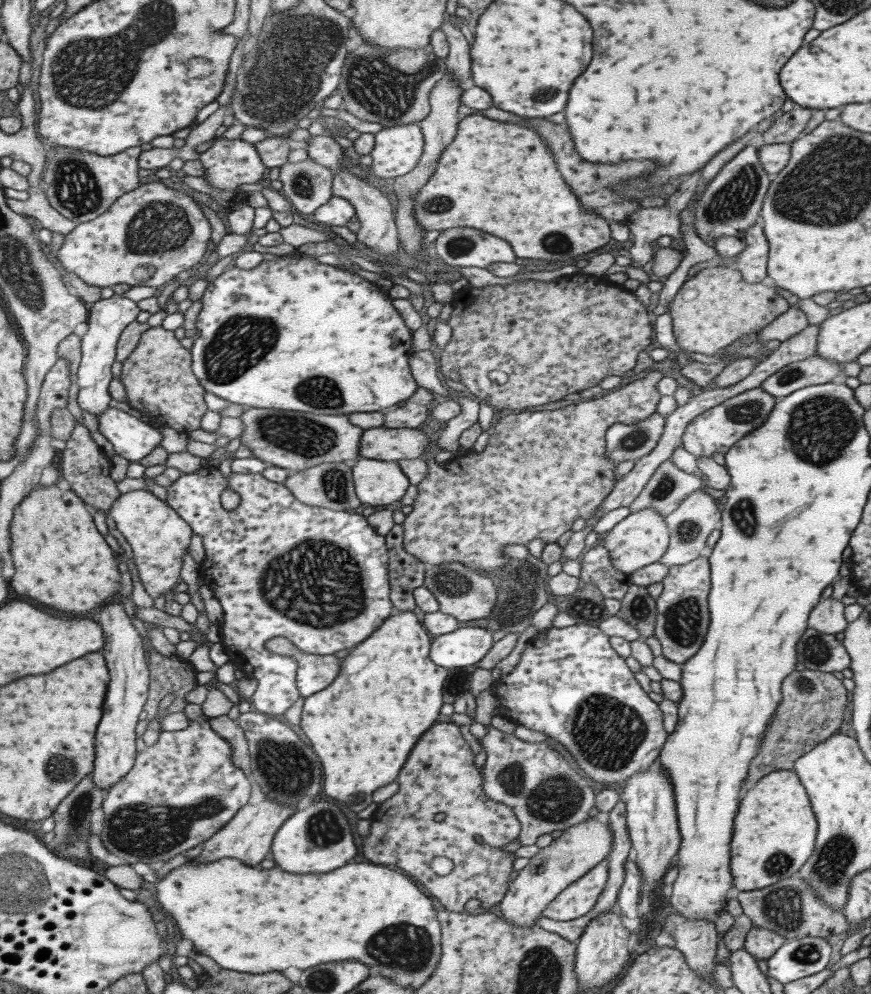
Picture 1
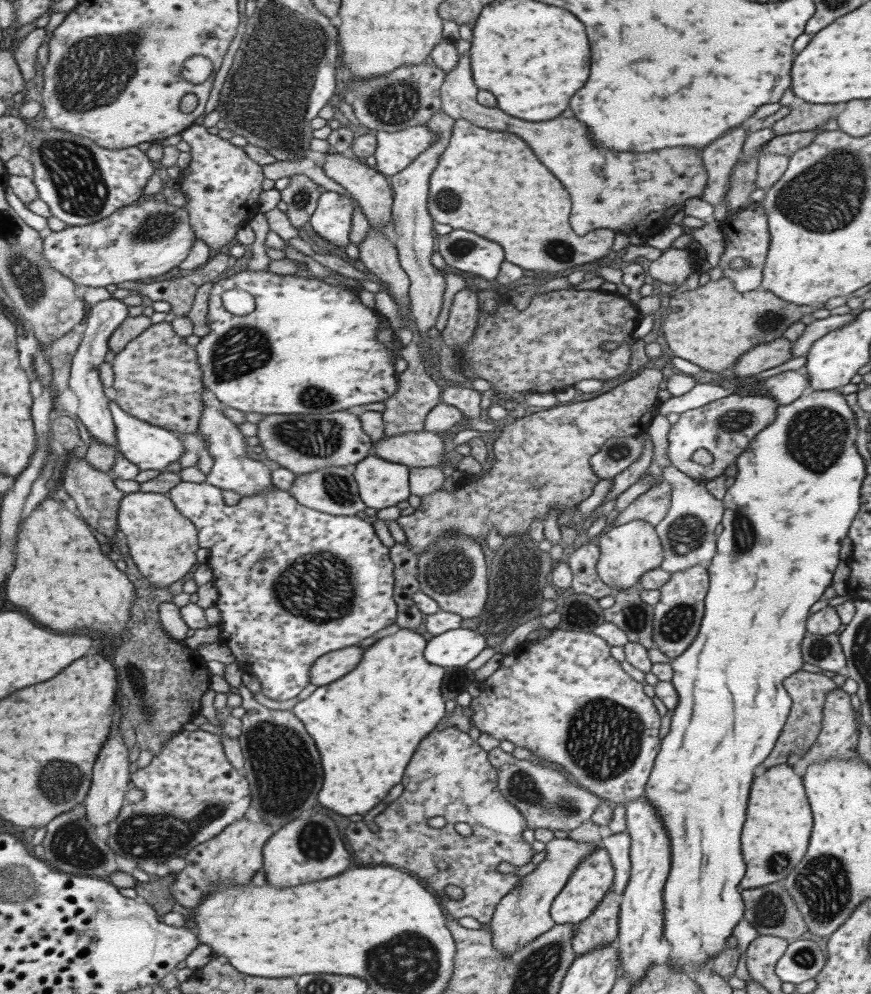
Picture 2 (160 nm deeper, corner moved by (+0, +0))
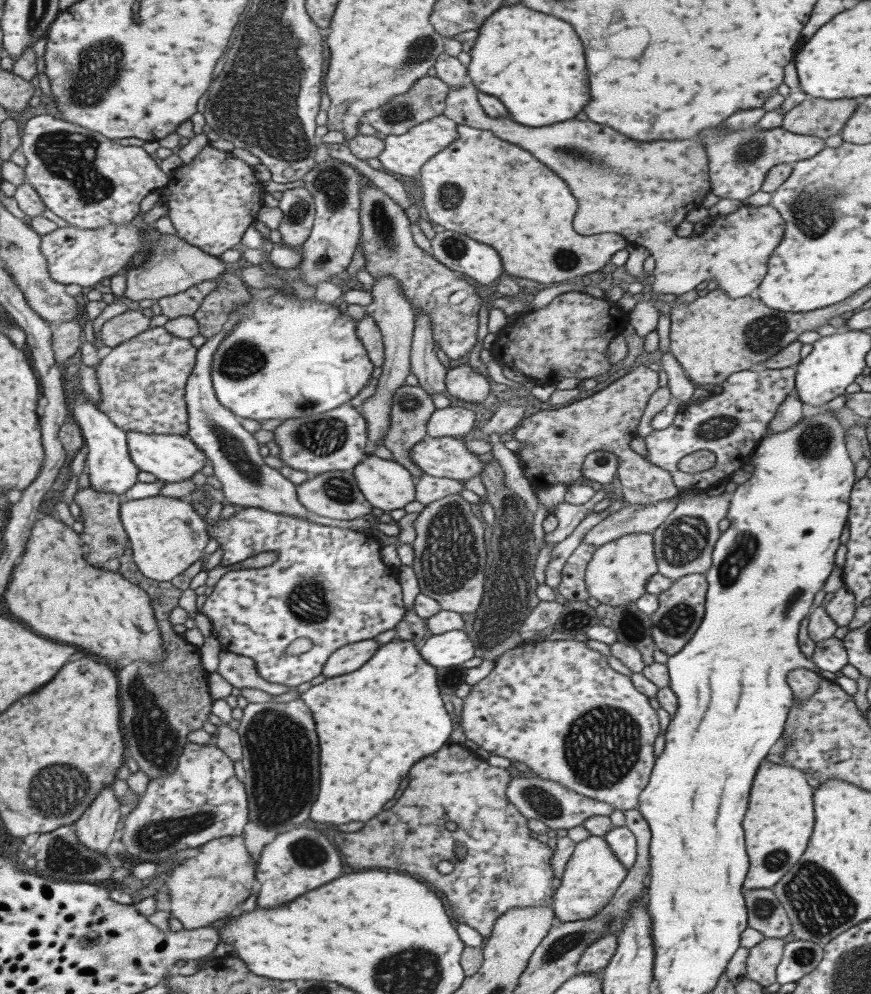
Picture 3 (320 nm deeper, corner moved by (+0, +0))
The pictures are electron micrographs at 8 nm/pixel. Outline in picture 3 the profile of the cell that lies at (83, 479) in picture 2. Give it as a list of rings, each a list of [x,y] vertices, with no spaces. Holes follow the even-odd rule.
[[[87,487],[78,489],[74,494],[73,503],[79,506],[81,510],[79,520],[83,525],[83,536],[89,549],[93,549],[101,556],[102,561],[110,558],[119,558],[128,544],[128,538],[123,530],[122,524],[118,518],[118,506],[122,501],[121,496],[114,495],[112,492],[99,492]]]

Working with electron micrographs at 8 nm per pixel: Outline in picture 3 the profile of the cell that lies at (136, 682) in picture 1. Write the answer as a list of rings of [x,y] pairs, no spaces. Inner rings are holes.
[[[111,784],[104,786],[86,811],[72,824],[77,842],[93,853],[107,851],[115,826],[121,821],[120,802],[113,795]]]

